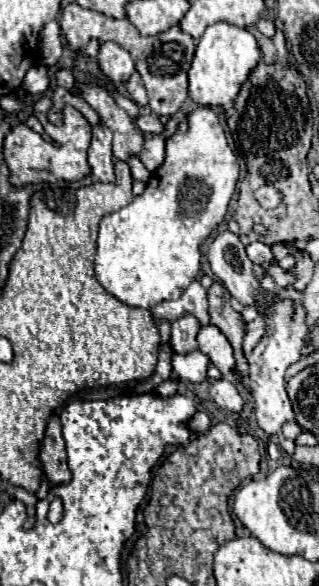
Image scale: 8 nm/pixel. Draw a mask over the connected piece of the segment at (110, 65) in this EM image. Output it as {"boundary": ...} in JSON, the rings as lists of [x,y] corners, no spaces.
{"boundary":[[[105,42],[105,44],[101,44],[97,58],[99,58],[103,74],[113,84],[127,82],[129,76],[135,72],[135,64],[133,64],[131,54],[125,48],[121,48],[117,42]]]}

